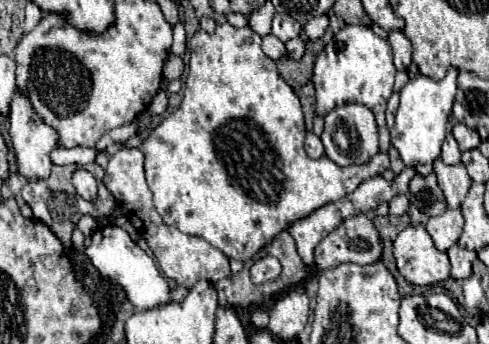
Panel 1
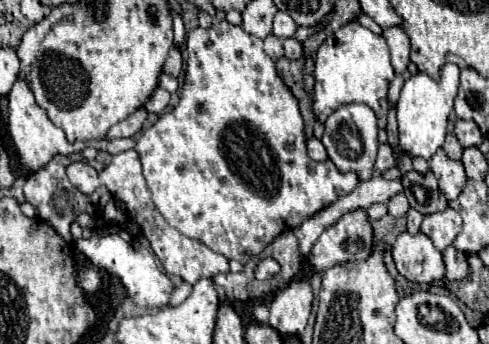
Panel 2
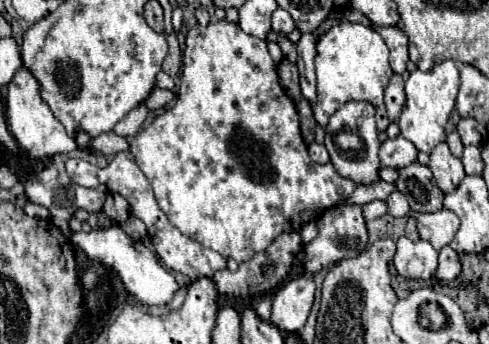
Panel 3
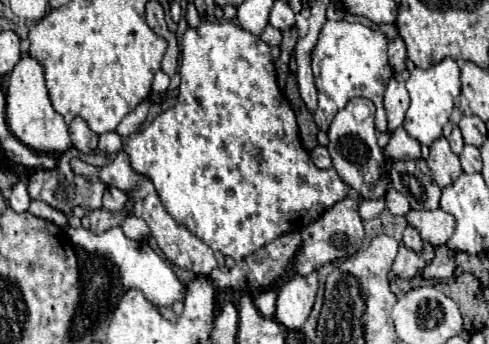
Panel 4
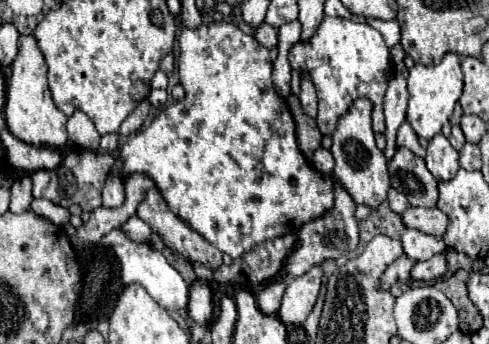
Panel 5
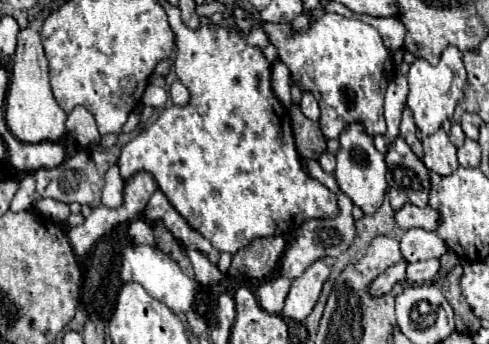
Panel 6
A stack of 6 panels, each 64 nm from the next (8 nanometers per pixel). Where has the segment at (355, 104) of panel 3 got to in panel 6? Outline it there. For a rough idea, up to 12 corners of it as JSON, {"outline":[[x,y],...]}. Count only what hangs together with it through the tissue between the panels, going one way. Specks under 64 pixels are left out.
{"outline":[[360,124],[340,136],[334,178],[374,214],[386,194],[386,164]]}

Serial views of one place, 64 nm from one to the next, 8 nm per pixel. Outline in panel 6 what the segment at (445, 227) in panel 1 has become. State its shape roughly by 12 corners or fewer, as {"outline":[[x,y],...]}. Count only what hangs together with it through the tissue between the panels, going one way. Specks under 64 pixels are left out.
{"outline":[[406,202],[394,218],[402,230],[436,230],[438,212]]}

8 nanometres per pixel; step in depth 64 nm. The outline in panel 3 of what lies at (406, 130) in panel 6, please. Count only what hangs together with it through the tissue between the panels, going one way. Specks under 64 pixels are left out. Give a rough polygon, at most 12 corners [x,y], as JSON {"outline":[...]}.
{"outline":[[398,134],[380,148],[380,164],[404,168],[418,156]]}

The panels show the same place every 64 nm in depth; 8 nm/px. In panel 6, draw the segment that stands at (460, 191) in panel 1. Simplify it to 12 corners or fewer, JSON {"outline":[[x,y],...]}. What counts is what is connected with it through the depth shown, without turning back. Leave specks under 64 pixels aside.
{"outline":[[444,128],[424,136],[428,170],[446,176],[458,168],[456,146]]}

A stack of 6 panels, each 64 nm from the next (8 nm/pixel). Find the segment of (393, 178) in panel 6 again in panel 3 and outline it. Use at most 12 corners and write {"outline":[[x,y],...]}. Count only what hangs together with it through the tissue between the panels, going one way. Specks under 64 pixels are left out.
{"outline":[[420,162],[400,168],[394,186],[414,212],[442,208],[444,192]]}

